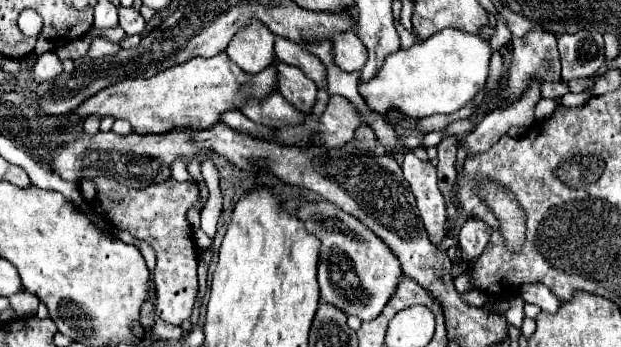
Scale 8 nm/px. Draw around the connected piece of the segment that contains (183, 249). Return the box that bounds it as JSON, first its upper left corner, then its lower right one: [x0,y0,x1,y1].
[79,176,199,325]

